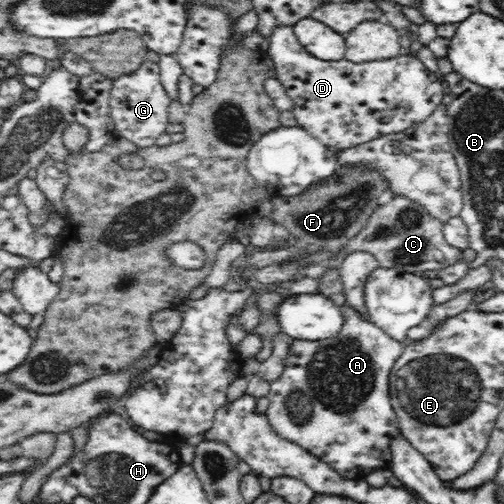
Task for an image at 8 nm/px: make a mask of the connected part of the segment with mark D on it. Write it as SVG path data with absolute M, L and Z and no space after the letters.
M276 26L272 30L266 56L273 62L275 78L282 83L286 95L294 103L293 116L298 127L337 153L352 146L366 144L376 138L398 134L410 129L414 124L426 121L426 118L437 110L447 92L441 77L424 67L415 55L402 53L396 58L361 63L350 62L345 58L325 61L306 50L292 26Z

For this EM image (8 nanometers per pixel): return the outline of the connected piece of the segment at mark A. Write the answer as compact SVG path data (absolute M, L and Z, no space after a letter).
M344 305L341 312L344 324L336 336L324 341L292 340L283 374L270 383L267 395L270 403L265 414L270 426L282 438L299 444L345 479L354 480L364 478L377 468L390 467L390 442L400 436L401 430L390 400L389 377L404 346L372 321L362 318L353 308Z

